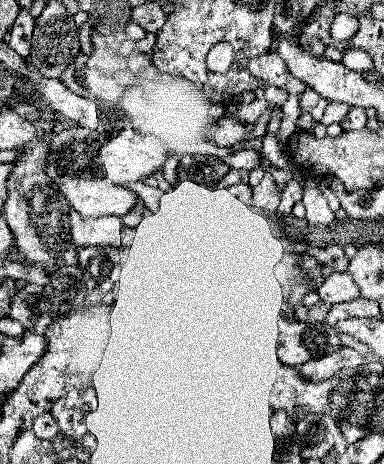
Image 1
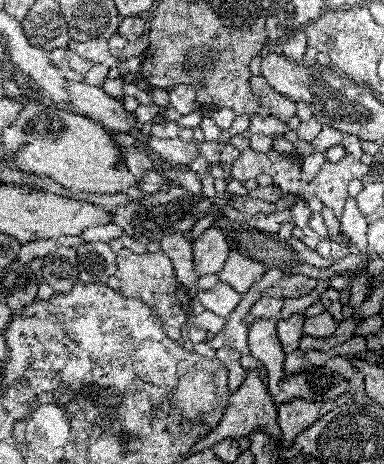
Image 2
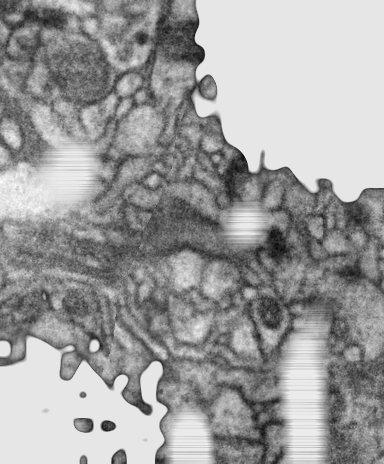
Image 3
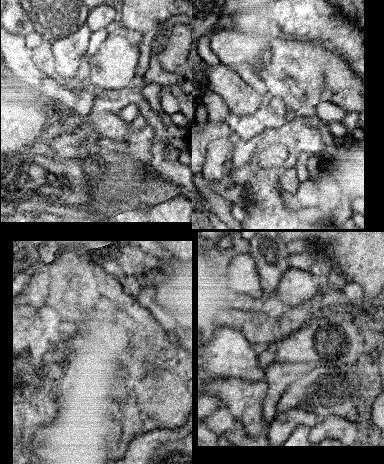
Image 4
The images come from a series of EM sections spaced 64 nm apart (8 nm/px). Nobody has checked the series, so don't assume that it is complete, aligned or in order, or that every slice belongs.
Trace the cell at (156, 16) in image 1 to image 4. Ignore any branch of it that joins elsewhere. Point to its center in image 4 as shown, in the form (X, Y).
(101, 17)

